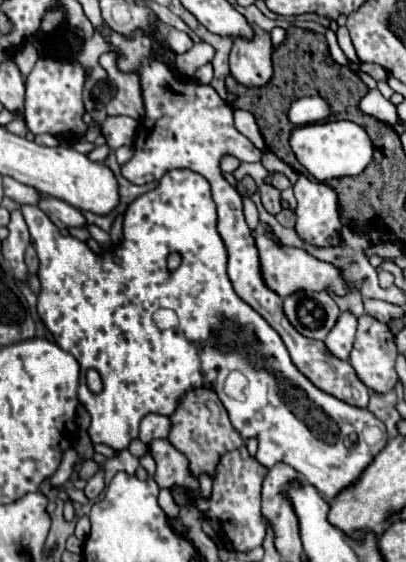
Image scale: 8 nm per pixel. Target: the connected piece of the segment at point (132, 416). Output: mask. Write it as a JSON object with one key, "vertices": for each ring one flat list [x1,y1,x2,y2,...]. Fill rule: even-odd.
{"vertices":[[191,170,167,172,159,186,137,200,133,200,123,220,123,240,111,244,101,254,95,254,87,244,73,236,61,236,59,228,43,214,41,208,27,204,21,208,31,232,33,246,39,256,41,292,37,312,51,330,55,342,71,352,79,366,79,400,91,414,89,436,93,444,107,444,113,450,125,450,131,440,139,436,139,422,151,414,173,414,177,402,197,388,213,388,229,412,233,428,243,440,257,438,259,450,255,458,271,468,277,462,293,466,311,486,315,486,327,500,359,478,365,466,387,444,385,424,369,410,355,408,335,396,319,390,293,364,285,342,275,328,247,302,243,302,227,278,227,248,217,232,217,214,209,184,203,176],[179,252,181,266,175,272,167,268,167,254],[159,308,171,308,179,316,179,326,159,330,151,316],[95,368,101,374,103,390,93,394,87,388,85,372],[231,370,239,370,247,378,243,390,245,400,235,400,223,392,223,382]]}

